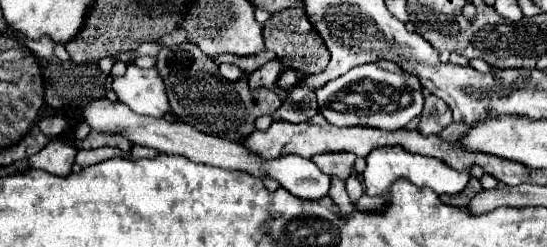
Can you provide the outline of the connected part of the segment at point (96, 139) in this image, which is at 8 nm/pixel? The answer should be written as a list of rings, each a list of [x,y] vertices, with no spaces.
[[[91,131],[87,139],[77,141],[77,147],[79,147],[79,149],[91,149],[91,147],[97,149],[97,147],[105,147],[105,145],[115,145],[115,147],[119,147],[119,149],[123,149],[123,151],[129,151],[129,149],[133,147],[133,143],[121,139],[119,135],[101,135],[101,133],[97,133],[97,131]]]

